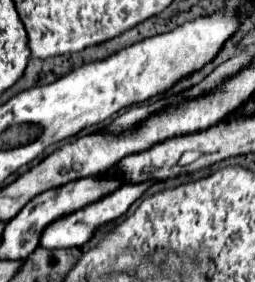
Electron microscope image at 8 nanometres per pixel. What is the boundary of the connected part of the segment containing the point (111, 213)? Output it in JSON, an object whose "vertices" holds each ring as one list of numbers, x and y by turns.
{"vertices":[[142,182,142,184,124,184,122,188,118,188,118,192,112,192,110,196,106,196,106,200,98,200,98,204,86,204,86,208,80,208,80,212,70,212,70,216,62,216,62,220,56,220,54,224,48,224,42,230,42,240,40,246,42,248,76,248,82,246,84,242,88,242,94,234,94,230,100,224,112,222,116,218,120,218,128,206,140,198,144,194,144,190,150,186,152,182]]}

